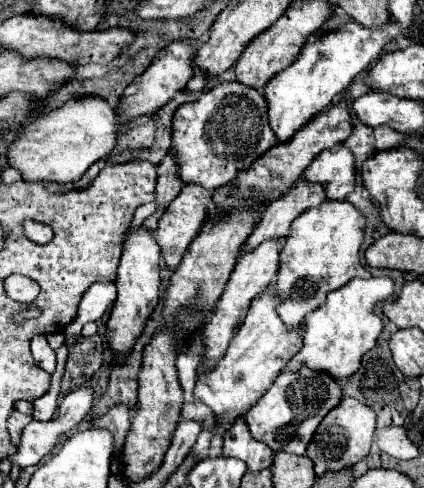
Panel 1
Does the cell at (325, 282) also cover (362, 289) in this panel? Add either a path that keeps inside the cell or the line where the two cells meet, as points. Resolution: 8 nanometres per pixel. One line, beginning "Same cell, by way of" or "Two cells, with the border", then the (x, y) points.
Two cells, with the border (301, 327), (303, 320), (326, 302), (329, 292), (342, 288), (347, 282), (355, 278), (367, 279), (372, 277)

